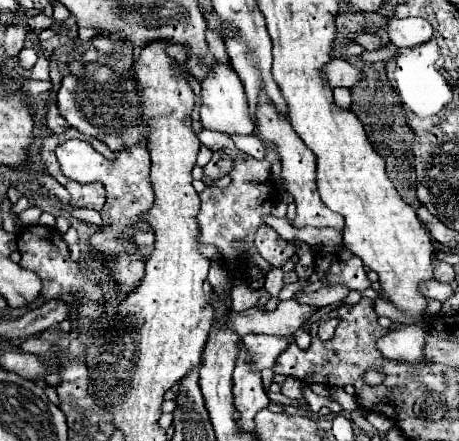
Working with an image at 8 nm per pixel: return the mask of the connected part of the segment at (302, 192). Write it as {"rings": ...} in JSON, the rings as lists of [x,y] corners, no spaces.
{"rings":[[[261,92],[259,102],[257,102],[257,136],[265,142],[275,146],[279,160],[281,160],[281,180],[287,188],[287,192],[295,198],[295,206],[297,206],[297,218],[295,218],[295,228],[303,228],[303,226],[315,226],[315,228],[337,228],[343,230],[343,216],[329,210],[323,200],[319,198],[317,192],[317,162],[315,162],[315,154],[305,146],[305,142],[297,136],[297,132],[291,128],[289,120],[279,114],[273,106],[273,102]]]}

